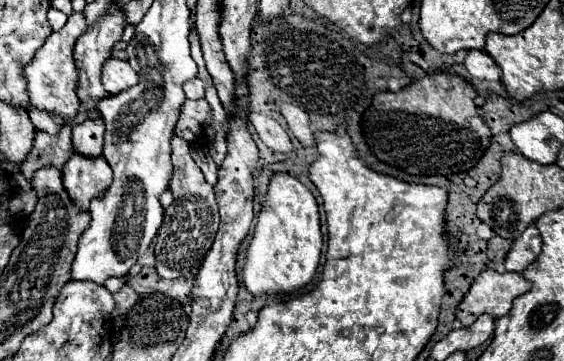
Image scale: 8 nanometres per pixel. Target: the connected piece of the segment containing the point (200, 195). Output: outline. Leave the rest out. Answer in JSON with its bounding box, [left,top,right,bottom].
[154,139,220,279]

